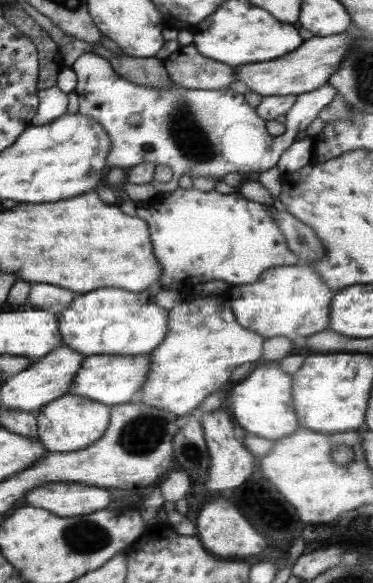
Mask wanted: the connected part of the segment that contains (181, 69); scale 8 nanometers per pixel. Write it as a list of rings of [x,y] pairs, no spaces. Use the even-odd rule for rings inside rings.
[[[193,45],[180,46],[168,59],[164,60],[172,82],[181,88],[197,90],[220,90],[232,88],[232,80],[237,80],[234,68],[221,61],[202,56]]]

